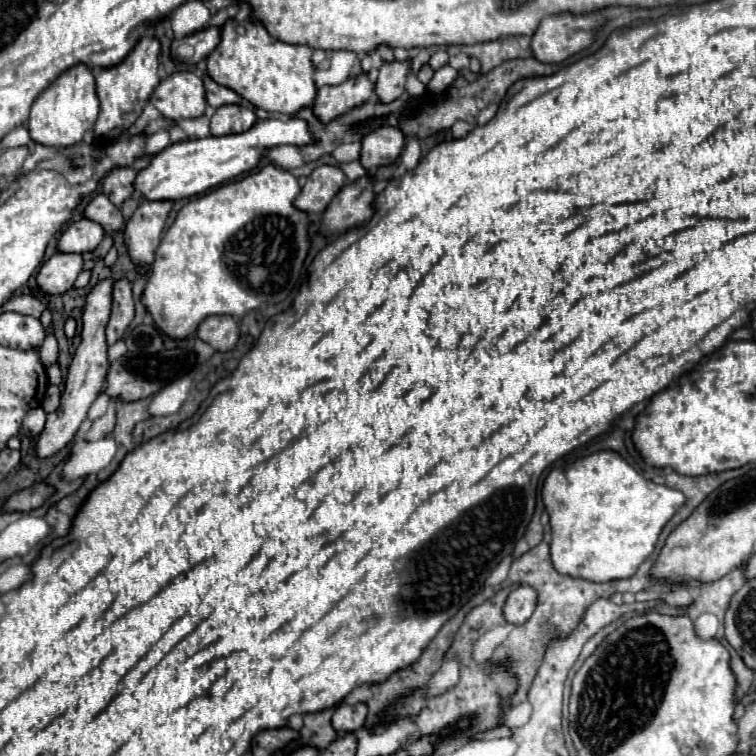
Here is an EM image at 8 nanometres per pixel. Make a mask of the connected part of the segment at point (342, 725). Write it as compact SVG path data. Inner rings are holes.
M355 703L355 705L341 705L333 713L333 727L337 733L355 733L359 727L365 725L367 717L367 705Z

